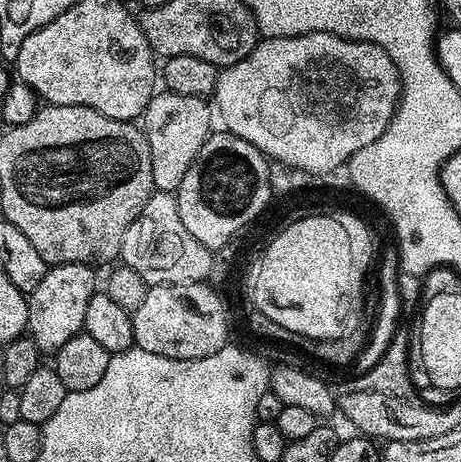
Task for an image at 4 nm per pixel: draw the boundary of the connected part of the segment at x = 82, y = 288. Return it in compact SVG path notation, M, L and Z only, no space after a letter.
M63 263L46 268L39 287L27 295L29 303L29 324L27 335L39 346L42 354L55 355L67 339L82 332L87 319L87 303L93 293L98 292L98 270L83 263Z

